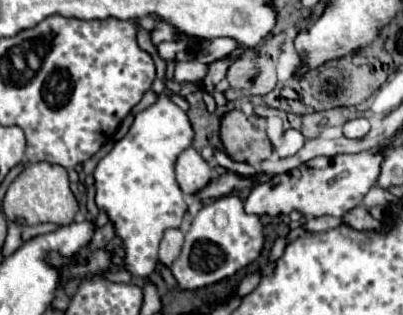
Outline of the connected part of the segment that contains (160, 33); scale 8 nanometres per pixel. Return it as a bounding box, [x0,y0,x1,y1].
[151,18,179,44]

